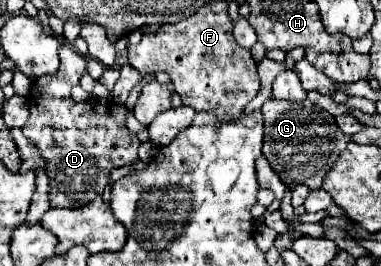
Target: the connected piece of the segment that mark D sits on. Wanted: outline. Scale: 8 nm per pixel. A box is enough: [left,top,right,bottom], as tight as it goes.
[23,46,139,208]

